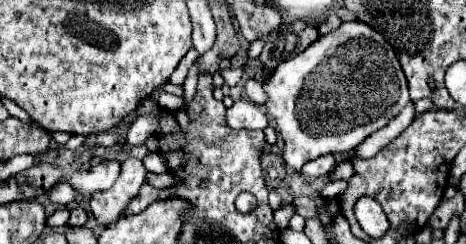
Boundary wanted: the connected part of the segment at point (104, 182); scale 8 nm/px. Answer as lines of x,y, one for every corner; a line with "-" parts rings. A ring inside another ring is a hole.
104,160
90,170
76,170
70,176
72,188
82,194
82,198
92,198
94,192
108,190
114,186
114,182
120,176
120,162
118,160

